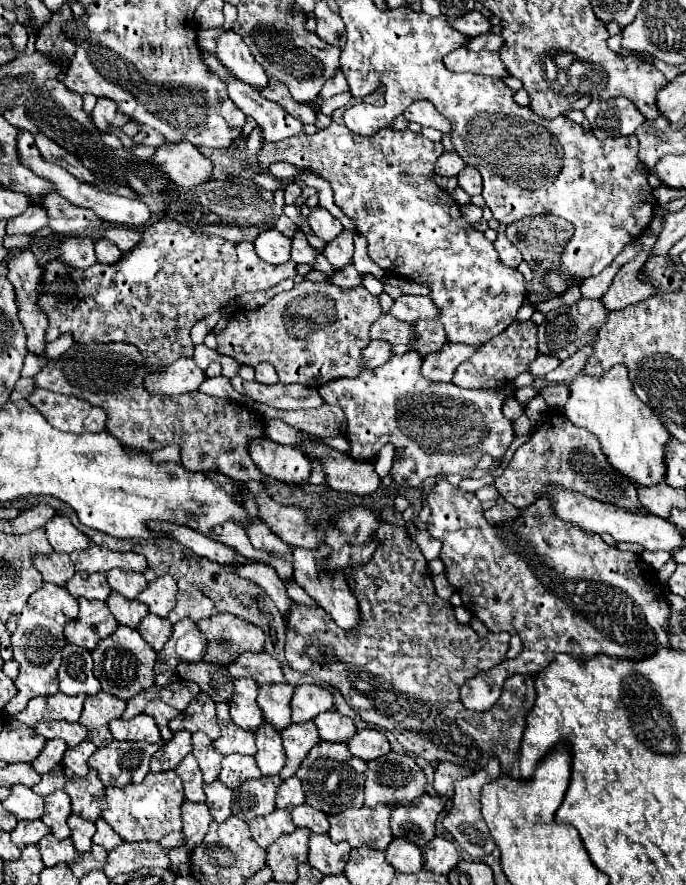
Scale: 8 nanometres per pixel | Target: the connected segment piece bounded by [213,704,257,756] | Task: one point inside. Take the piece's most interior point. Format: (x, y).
(233, 740)

